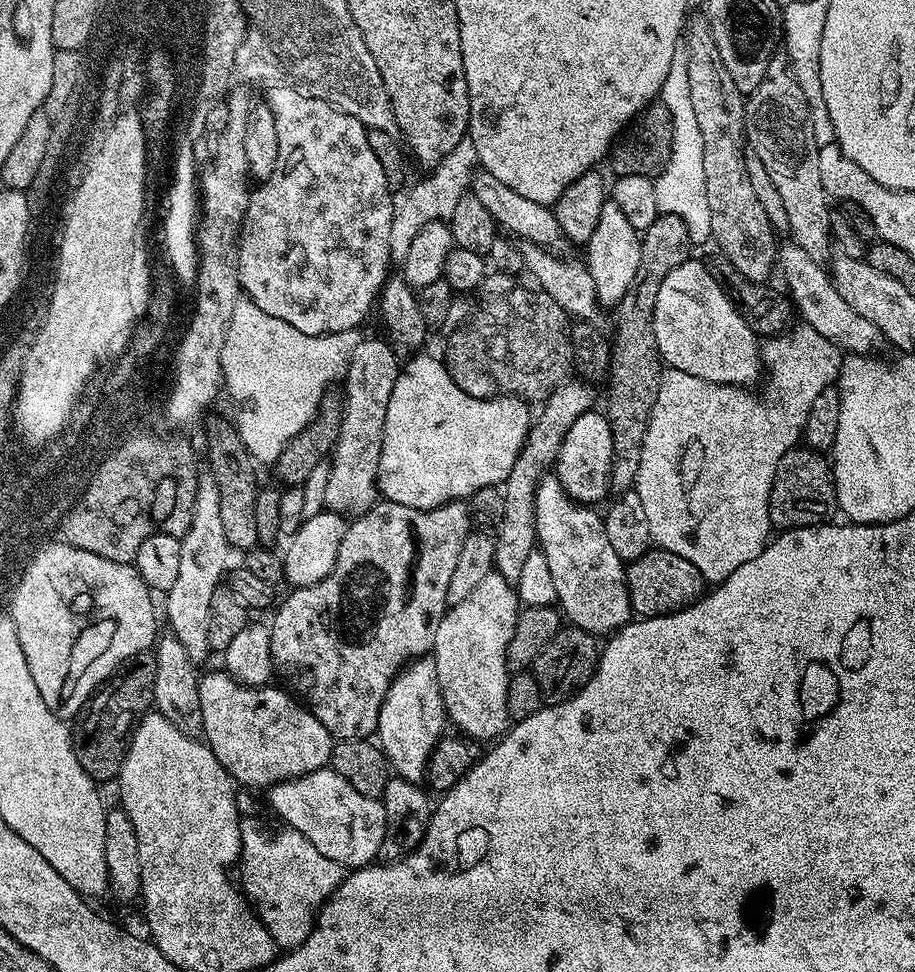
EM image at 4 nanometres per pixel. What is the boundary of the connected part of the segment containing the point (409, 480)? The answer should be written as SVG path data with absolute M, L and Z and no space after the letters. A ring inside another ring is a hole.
M424 354L415 355L418 357L414 360L407 361L405 359L403 361L398 378L394 382L394 390L390 394L390 406L386 406L386 426L382 434L382 454L380 455L378 474L376 475L379 495L384 500L389 500L402 506L437 508L443 504L449 504L451 500L464 500L483 488L494 488L503 485L504 479L510 474L510 466L514 466L522 446L528 440L528 430L532 427L534 419L533 413L528 413L529 405L521 400L519 396L491 396L489 400L474 398L470 394L466 394L466 390L462 390L450 378L448 367L444 365L443 359L436 357L435 360L432 356L420 355Z

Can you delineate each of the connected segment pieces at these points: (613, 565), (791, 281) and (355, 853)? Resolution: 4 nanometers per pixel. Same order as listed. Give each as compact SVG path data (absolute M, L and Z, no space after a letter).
M545 475L540 481L536 491L536 538L554 577L556 604L569 625L604 638L629 623L634 613L625 561L614 554L614 546L606 538L604 517L596 511L595 507L571 500L555 475Z
M791 242L781 243L777 249L776 264L779 272L781 270L787 286L785 286L787 295L792 301L797 315L801 315L803 323L811 326L823 337L830 338L850 354L871 353L872 348L878 342L881 343L880 330L872 322L858 316L851 306L842 300L825 267L819 261L812 259L806 250L802 250Z
M330 766L307 772L305 776L295 776L293 780L281 780L271 785L267 792L273 810L284 819L283 823L298 830L311 844L318 846L326 858L343 864L345 869L355 870L373 863L379 857L382 838L386 834L383 803L366 794L358 794L358 790L354 790L354 786L350 786L350 782L346 782L346 778L342 778Z

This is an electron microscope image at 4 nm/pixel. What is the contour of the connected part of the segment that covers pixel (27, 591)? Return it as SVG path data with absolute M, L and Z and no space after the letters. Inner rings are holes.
M59 543L44 544L36 553L31 553L24 584L14 593L11 613L26 666L30 666L30 678L34 678L38 694L42 694L42 702L57 716L72 718L85 707L86 698L91 697L119 665L141 651L140 631L148 620L148 608L140 604L140 591L145 591L146 585L132 564L120 560L110 562L110 558L102 558L99 551Z

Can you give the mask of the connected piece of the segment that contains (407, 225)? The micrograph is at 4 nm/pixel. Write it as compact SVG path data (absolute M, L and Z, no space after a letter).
M466 135L443 156L436 167L431 169L424 180L416 183L406 194L404 200L395 207L390 228L390 254L393 258L402 258L409 253L412 242L418 232L430 223L449 221L458 201L467 195L472 184L476 165L479 163L477 150L472 136Z

